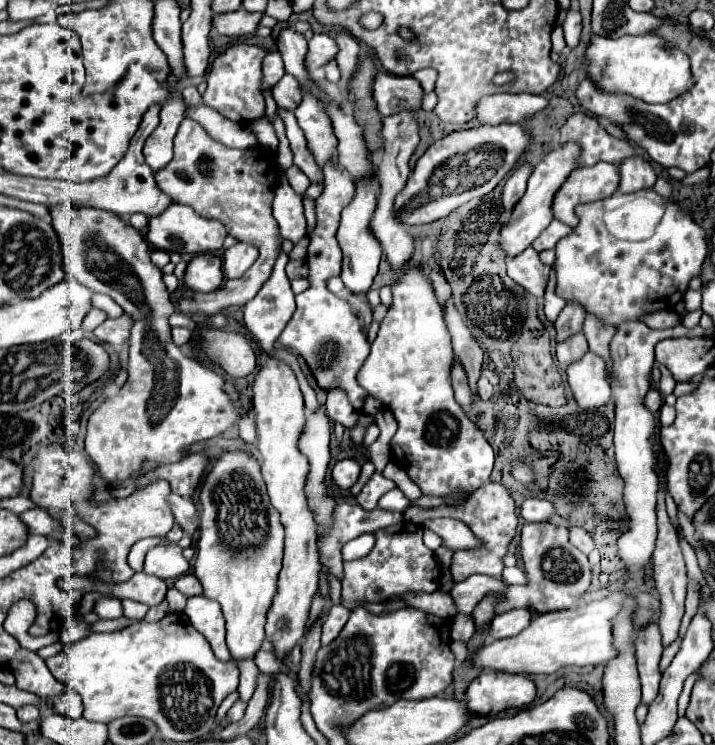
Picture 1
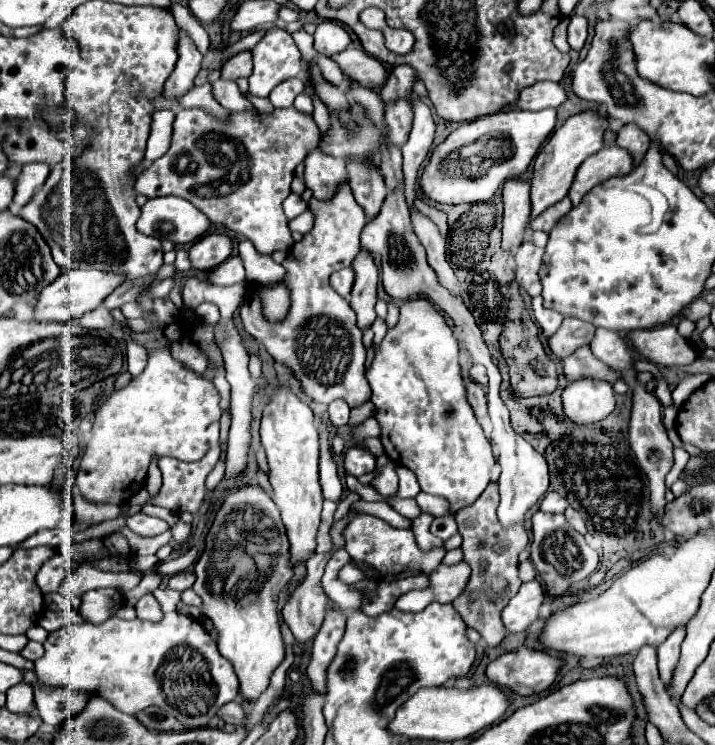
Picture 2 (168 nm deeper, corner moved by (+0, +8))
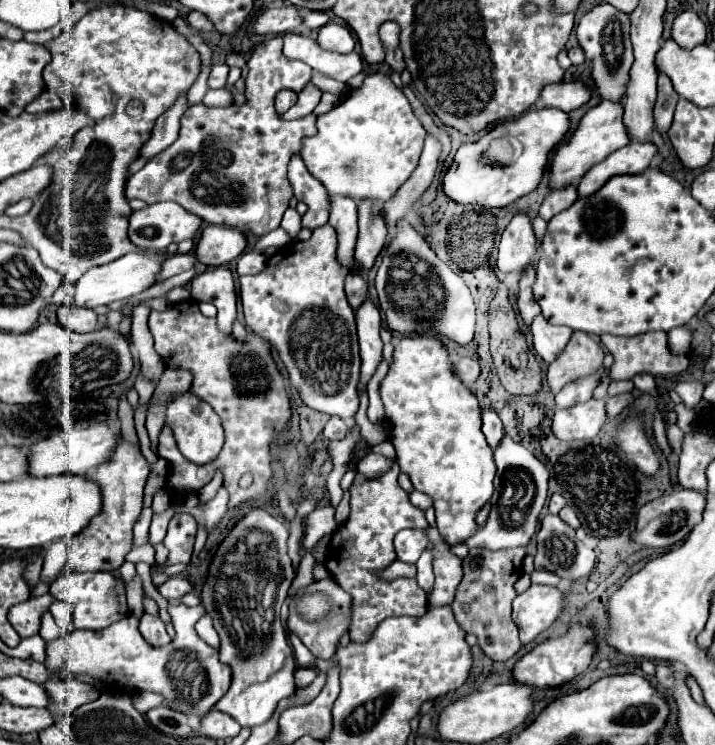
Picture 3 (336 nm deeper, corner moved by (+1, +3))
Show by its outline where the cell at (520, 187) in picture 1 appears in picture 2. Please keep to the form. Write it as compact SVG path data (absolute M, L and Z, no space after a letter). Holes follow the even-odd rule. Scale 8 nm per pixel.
M510 178L502 188L504 202L504 228L502 228L502 248L512 250L520 246L524 230L530 222L530 184L518 178Z

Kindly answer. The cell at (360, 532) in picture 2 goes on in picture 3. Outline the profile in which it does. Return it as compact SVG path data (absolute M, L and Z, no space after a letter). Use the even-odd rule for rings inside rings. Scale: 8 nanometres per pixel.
M403 529L395 537L397 559L405 563L417 563L421 551L429 547L429 539L421 529Z

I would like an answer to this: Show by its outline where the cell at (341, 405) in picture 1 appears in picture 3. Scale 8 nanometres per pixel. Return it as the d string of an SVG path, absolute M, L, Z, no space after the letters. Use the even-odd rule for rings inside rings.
M331 417L331 419L327 421L325 429L323 429L323 435L325 435L329 441L333 441L333 439L343 439L343 437L347 435L347 431L349 431L349 427L347 427L347 423L345 423L343 419Z

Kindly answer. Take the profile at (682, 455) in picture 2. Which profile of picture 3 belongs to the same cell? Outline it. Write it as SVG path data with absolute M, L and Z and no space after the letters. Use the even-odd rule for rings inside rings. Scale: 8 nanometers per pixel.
M671 425L667 429L667 439L669 439L669 445L675 453L681 453L681 443L683 443L683 431L677 427L677 425Z

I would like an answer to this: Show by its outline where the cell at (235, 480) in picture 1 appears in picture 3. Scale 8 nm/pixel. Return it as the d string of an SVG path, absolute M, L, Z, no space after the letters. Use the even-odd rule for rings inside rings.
M263 509L247 513L225 537L209 565L209 577L201 591L201 603L213 617L221 637L219 659L231 667L233 683L215 705L241 727L257 727L271 719L277 703L291 697L295 687L295 655L281 625L281 605L295 577L287 555L287 529Z

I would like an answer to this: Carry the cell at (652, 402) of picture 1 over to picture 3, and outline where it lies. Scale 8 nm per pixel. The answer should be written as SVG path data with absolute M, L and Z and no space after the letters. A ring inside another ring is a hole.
M612 380L608 387L608 396L616 396L623 393L631 392L634 389L634 383L632 380Z

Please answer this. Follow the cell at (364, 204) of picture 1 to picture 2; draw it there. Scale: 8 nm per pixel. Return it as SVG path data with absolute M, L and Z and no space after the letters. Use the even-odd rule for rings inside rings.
M368 250L358 252L352 262L352 270L356 274L354 286L350 292L350 306L358 314L358 328L368 328L374 318L376 304L376 284L378 284L378 268Z

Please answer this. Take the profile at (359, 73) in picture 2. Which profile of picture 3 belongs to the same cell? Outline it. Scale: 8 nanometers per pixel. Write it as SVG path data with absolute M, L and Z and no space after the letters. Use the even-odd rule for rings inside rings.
M287 33L283 36L283 55L287 59L299 59L313 67L313 71L323 73L341 83L347 83L353 75L357 75L363 69L361 57L355 51L347 55L331 53L321 49L317 41L297 33Z

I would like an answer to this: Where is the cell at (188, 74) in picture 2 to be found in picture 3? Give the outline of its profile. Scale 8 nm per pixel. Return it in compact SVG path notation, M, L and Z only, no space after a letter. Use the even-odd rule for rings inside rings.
M183 95L183 97L177 99L177 103L175 103L169 111L165 111L165 113L157 119L157 123L155 123L155 127L153 127L153 133L151 133L151 139L141 147L139 157L145 157L145 159L149 161L149 159L153 159L157 153L165 151L165 149L177 139L179 119L181 119L181 115L185 113L185 109L187 109L187 97Z

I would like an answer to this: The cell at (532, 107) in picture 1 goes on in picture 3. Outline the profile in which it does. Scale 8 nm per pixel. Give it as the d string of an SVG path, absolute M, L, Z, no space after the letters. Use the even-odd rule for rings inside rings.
M581 79L547 85L541 93L541 103L545 107L555 107L567 113L585 105L589 99L591 99L591 89Z

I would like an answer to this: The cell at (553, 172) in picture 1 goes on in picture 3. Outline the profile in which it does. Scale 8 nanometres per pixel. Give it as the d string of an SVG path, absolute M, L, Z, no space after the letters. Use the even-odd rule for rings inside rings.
M603 99L597 107L589 109L583 115L575 133L567 141L559 143L559 147L555 151L555 157L551 161L551 189L561 189L569 183L579 183L583 179L583 175L593 165L607 159L613 151L625 147L629 141L631 139L629 139L625 123L623 123L623 103Z

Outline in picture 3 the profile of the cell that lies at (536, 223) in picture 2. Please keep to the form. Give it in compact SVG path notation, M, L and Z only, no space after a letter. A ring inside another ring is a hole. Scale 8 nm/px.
M569 185L569 187L563 187L563 189L553 189L547 193L543 205L541 205L541 211L539 215L549 221L553 215L565 211L567 207L571 207L575 201L577 201L577 187L575 185Z

